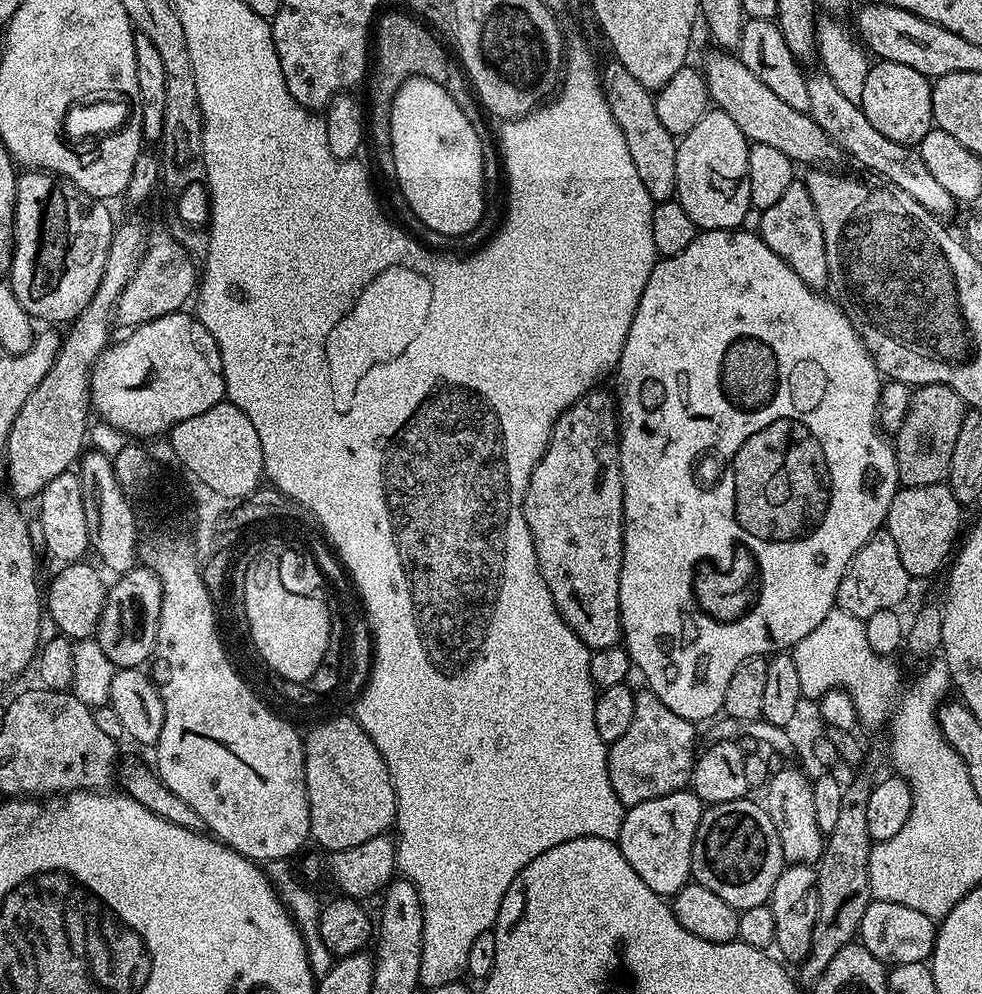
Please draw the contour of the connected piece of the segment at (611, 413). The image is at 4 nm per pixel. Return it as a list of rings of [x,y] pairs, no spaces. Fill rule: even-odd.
[[[593,390],[578,398],[564,410],[564,413],[556,419],[556,424],[552,428],[552,437],[538,462],[534,466],[530,482],[526,486],[524,495],[524,517],[528,523],[528,529],[534,542],[534,550],[538,558],[538,566],[550,594],[554,598],[554,606],[558,614],[578,634],[578,638],[590,650],[598,648],[614,648],[621,643],[622,633],[620,630],[620,603],[618,602],[618,578],[622,570],[622,546],[624,545],[624,487],[622,486],[622,470],[620,469],[620,422],[618,419],[618,404],[613,393]]]

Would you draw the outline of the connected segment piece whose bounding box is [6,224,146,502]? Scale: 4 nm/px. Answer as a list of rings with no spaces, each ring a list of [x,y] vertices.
[[[124,224],[115,229],[106,254],[106,266],[102,270],[102,282],[94,292],[94,298],[82,310],[82,314],[71,321],[72,328],[63,337],[60,353],[50,366],[50,374],[38,382],[34,394],[22,402],[22,410],[10,426],[8,443],[8,484],[11,495],[17,501],[25,502],[39,497],[51,480],[58,474],[69,471],[79,461],[85,451],[84,435],[88,432],[88,412],[90,416],[90,381],[92,367],[110,343],[116,303],[126,290],[126,282],[144,257],[146,231],[140,224]]]

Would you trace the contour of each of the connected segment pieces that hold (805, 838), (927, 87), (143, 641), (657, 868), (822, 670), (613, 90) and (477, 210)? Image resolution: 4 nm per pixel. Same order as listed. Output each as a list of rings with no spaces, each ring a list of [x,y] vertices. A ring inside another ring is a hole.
[[[786,766],[778,771],[778,774],[769,775],[762,795],[764,795],[762,806],[770,814],[770,822],[774,822],[774,830],[778,830],[778,842],[782,846],[785,861],[788,864],[815,865],[824,849],[826,836],[818,826],[810,776],[792,766]]]
[[[880,60],[873,63],[866,74],[860,109],[870,118],[874,130],[886,134],[890,142],[919,145],[922,138],[934,127],[932,119],[932,84],[929,77],[918,74],[909,66]]]
[[[147,566],[121,575],[116,585],[107,589],[95,639],[102,646],[102,654],[117,668],[144,668],[156,651],[156,635],[160,621],[160,607],[164,601],[164,584]]]
[[[690,790],[650,798],[650,802],[633,804],[623,813],[618,843],[626,862],[634,866],[638,878],[658,895],[671,898],[689,883],[692,875],[692,847],[698,822],[705,805]]]
[[[835,607],[802,642],[791,649],[794,658],[794,666],[798,666],[798,682],[802,682],[801,697],[805,701],[819,701],[822,694],[826,694],[835,688],[843,688],[854,698],[854,710],[858,712],[858,721],[864,724],[884,724],[892,716],[892,707],[896,704],[896,695],[900,692],[900,672],[896,669],[895,659],[880,656],[874,650],[870,650],[870,642],[866,642],[866,630],[864,621],[854,618],[854,614],[846,614],[846,610]]]
[[[609,62],[602,68],[602,83],[604,85],[604,97],[610,106],[610,114],[614,122],[618,122],[618,130],[622,130],[622,138],[626,138],[626,147],[630,149],[630,159],[638,170],[638,179],[642,186],[646,186],[646,194],[654,202],[673,199],[676,195],[676,157],[677,137],[662,126],[658,119],[658,110],[653,93],[637,82],[626,66]]]
[[[412,76],[402,82],[402,86],[396,91],[396,97],[392,100],[390,110],[390,138],[392,139],[392,153],[394,154],[394,170],[396,171],[395,183],[400,183],[400,192],[404,195],[404,200],[408,203],[408,208],[429,228],[432,232],[444,238],[463,237],[470,233],[483,218],[486,200],[484,200],[484,143],[485,141],[478,134],[474,134],[474,126],[470,126],[470,121],[466,114],[454,102],[454,98],[449,94],[447,87],[441,81],[431,80],[428,76]]]

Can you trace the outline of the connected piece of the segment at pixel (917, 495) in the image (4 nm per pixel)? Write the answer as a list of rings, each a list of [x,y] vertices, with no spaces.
[[[944,482],[930,486],[901,487],[896,491],[890,502],[886,531],[890,538],[894,538],[898,554],[902,557],[902,566],[906,566],[909,576],[932,576],[949,563],[961,535],[960,511],[962,505]]]

